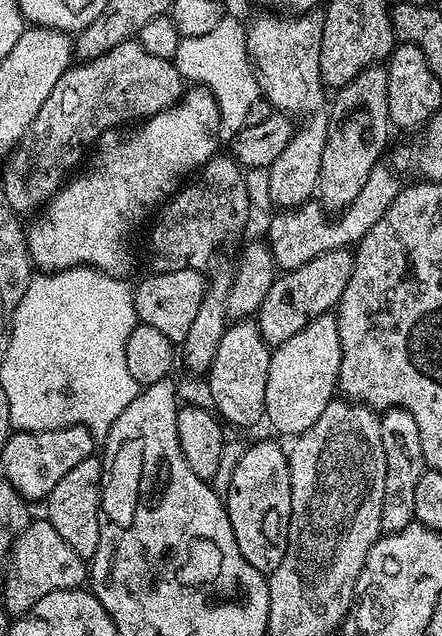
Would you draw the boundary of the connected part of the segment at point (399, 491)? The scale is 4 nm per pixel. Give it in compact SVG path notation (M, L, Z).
M386 409L380 414L381 434L383 435L383 455L385 456L385 478L383 479L383 515L381 516L382 534L403 531L403 527L415 521L415 487L419 475L426 471L423 459L423 443L419 443L419 427L415 427L415 418L406 409Z

